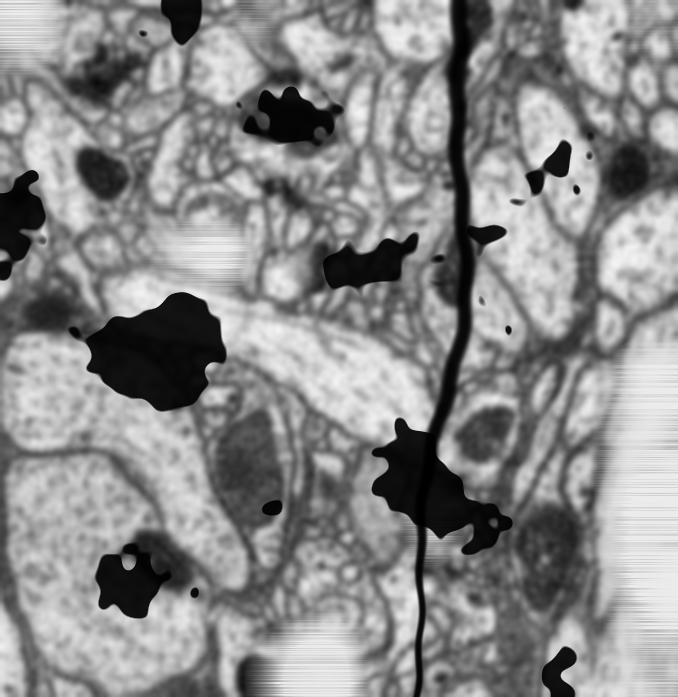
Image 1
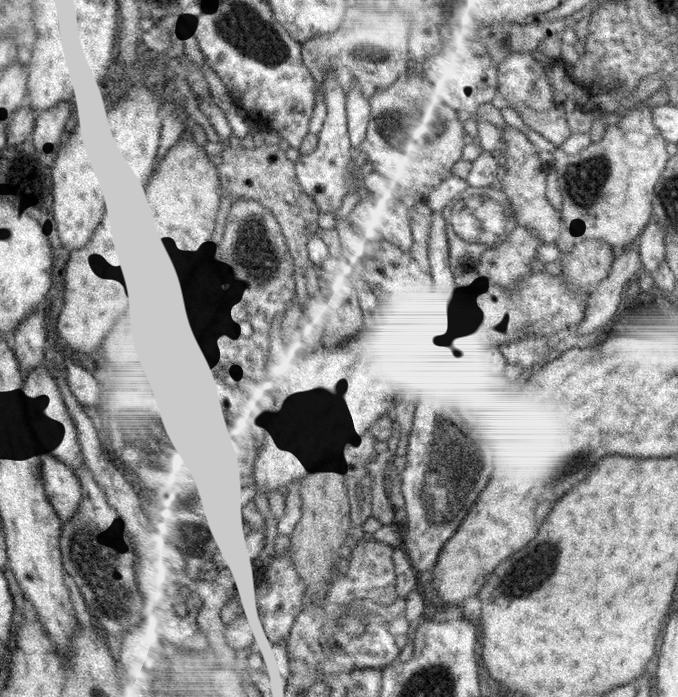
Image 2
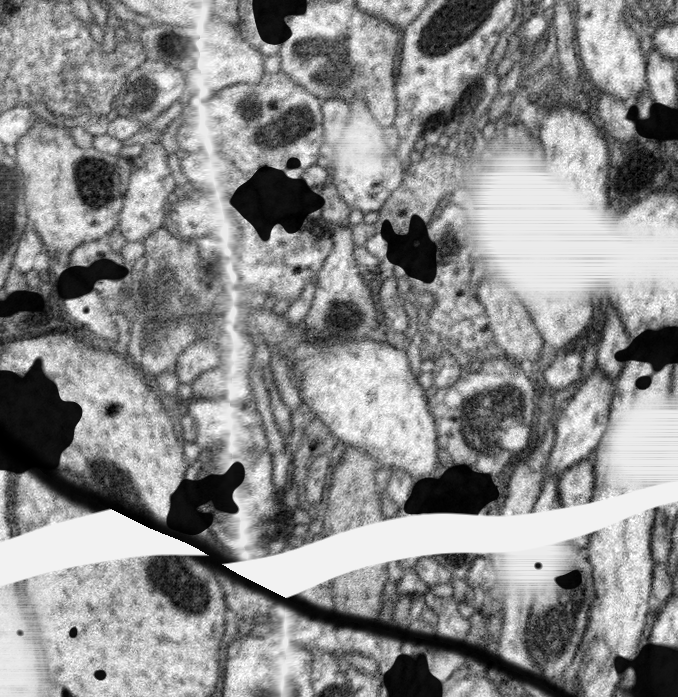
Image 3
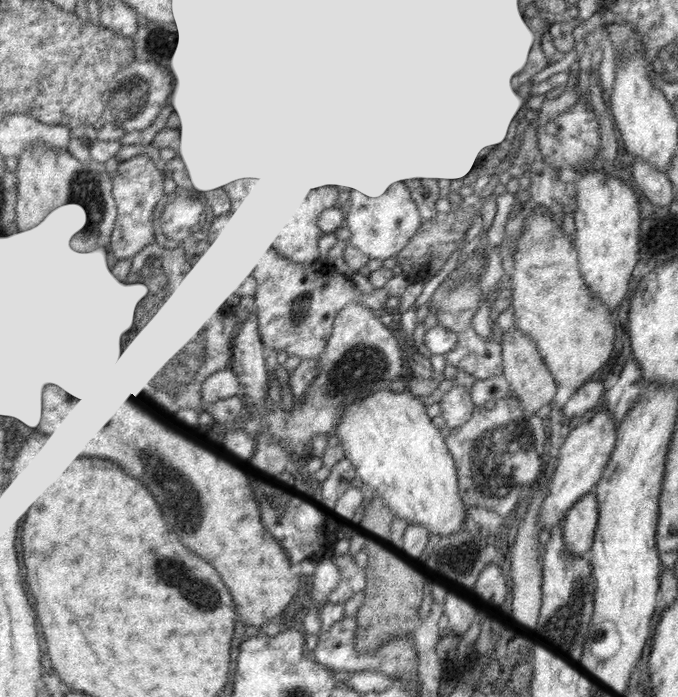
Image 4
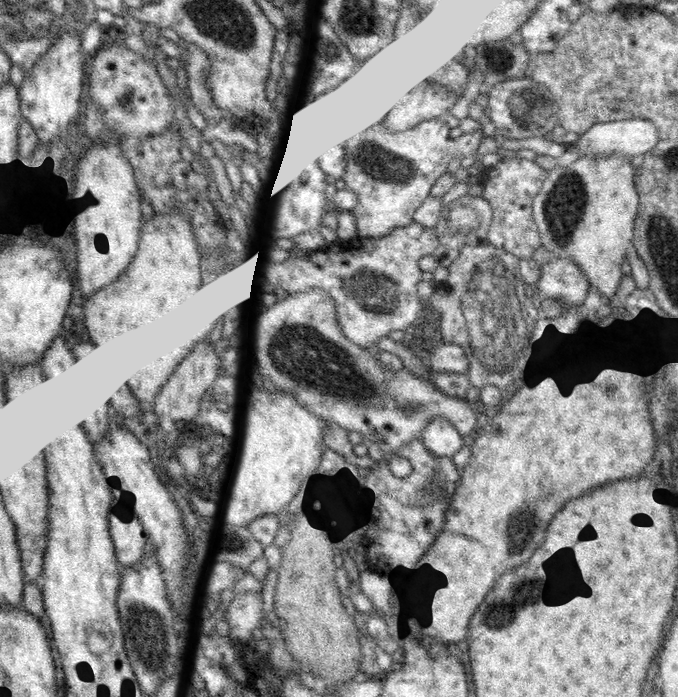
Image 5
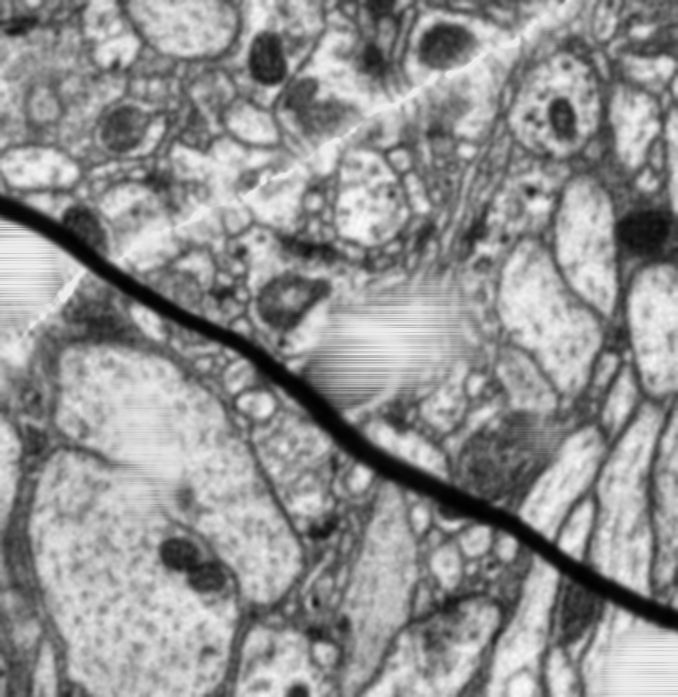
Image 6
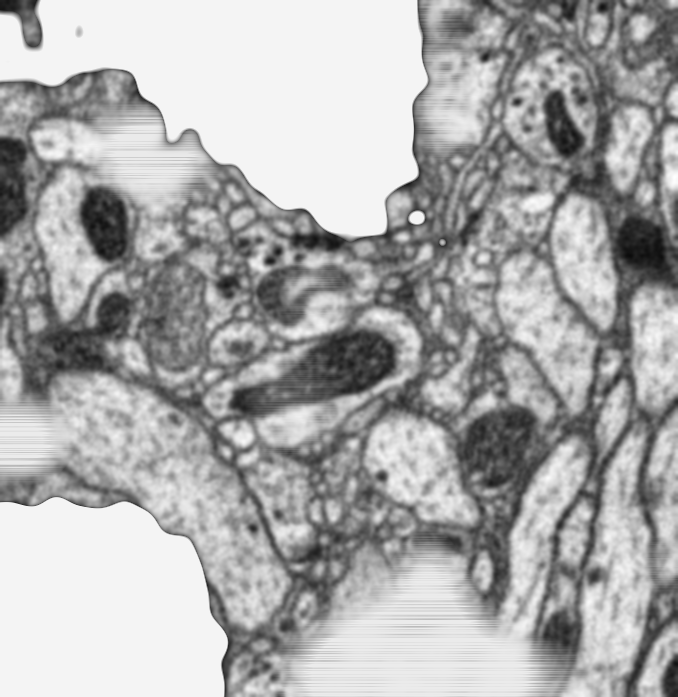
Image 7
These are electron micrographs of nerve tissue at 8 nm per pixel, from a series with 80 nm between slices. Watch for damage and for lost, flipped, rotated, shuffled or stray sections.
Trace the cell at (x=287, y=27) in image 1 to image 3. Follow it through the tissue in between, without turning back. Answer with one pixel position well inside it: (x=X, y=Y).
(x=326, y=46)

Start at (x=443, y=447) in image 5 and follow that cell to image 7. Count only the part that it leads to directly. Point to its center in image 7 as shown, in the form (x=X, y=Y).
(x=240, y=433)

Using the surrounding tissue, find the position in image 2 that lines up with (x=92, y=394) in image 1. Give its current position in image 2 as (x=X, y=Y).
(x=613, y=394)

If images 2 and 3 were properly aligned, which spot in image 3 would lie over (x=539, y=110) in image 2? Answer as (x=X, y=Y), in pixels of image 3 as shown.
(x=136, y=109)

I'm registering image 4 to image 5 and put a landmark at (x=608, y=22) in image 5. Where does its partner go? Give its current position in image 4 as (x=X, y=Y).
(x=56, y=11)

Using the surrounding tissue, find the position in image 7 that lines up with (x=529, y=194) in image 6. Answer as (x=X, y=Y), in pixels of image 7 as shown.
(x=525, y=192)

